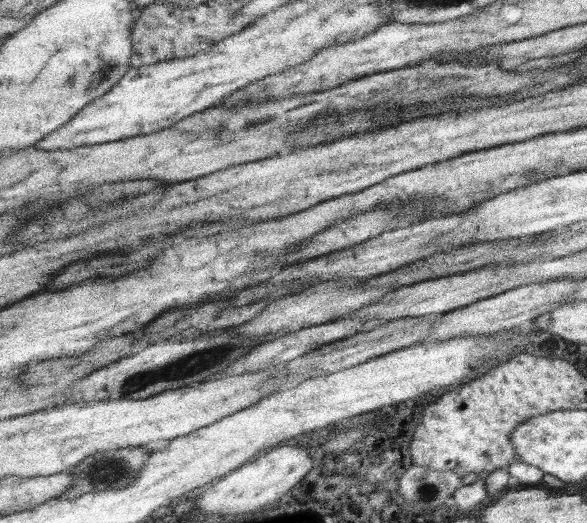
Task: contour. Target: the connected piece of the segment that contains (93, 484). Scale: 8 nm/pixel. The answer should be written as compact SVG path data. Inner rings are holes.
M127 447L107 452L97 452L97 454L89 456L71 470L71 475L75 477L75 484L67 492L63 492L61 496L53 499L73 499L93 491L125 488L131 484L131 481L137 479L137 475L141 473L141 469L147 463L150 454L151 450L144 450L142 447Z

